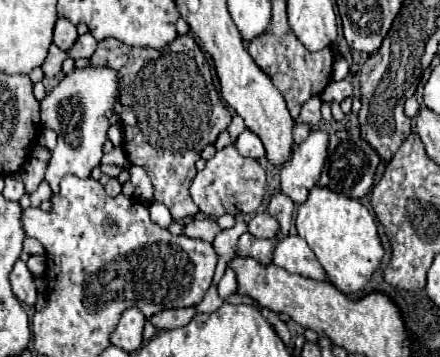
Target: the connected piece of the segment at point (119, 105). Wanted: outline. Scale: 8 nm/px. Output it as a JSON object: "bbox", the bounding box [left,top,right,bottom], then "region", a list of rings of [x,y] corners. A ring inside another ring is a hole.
{"bbox":[91,34,231,220],"region":[[[191,34],[177,36],[163,50],[133,48],[117,40],[109,40],[105,46],[103,40],[91,56],[91,64],[107,64],[117,72],[121,92],[113,110],[123,122],[121,130],[125,140],[121,148],[131,164],[145,168],[155,188],[155,202],[165,204],[173,220],[195,216],[199,208],[189,196],[195,162],[201,158],[201,150],[207,144],[215,144],[217,136],[231,124],[231,112],[213,86],[211,68],[203,50]],[[177,52],[189,58],[177,58]]]}

